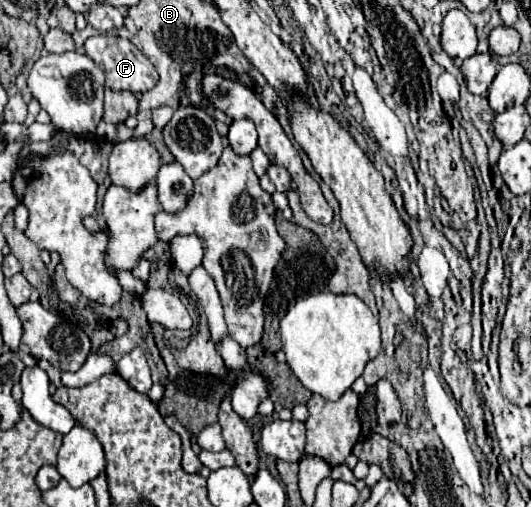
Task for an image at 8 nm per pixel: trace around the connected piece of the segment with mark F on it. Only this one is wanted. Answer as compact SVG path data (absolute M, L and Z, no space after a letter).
M97 34L87 38L85 42L85 54L91 58L91 54L95 52L97 62L105 66L105 86L111 90L129 90L133 94L143 94L151 88L155 88L155 84L159 82L159 74L155 72L155 66L151 64L151 60L147 60L147 56L143 56L129 40L123 40L119 36L107 36L107 34Z

